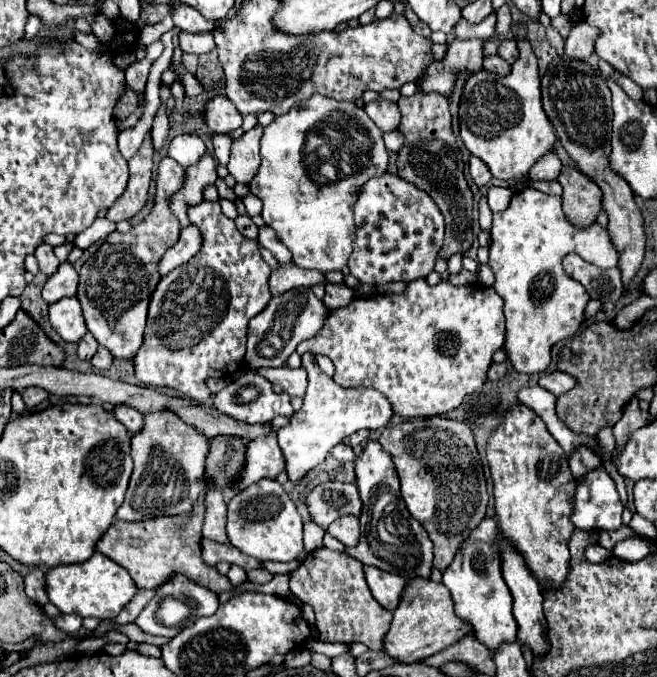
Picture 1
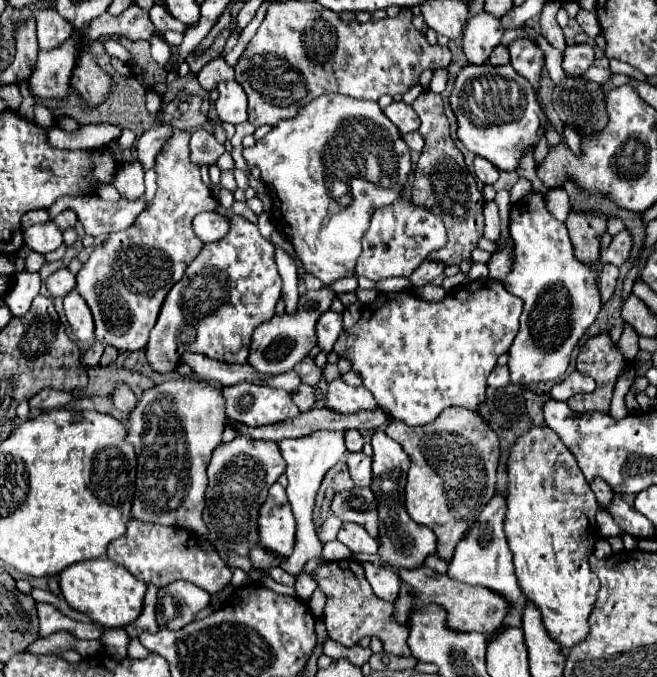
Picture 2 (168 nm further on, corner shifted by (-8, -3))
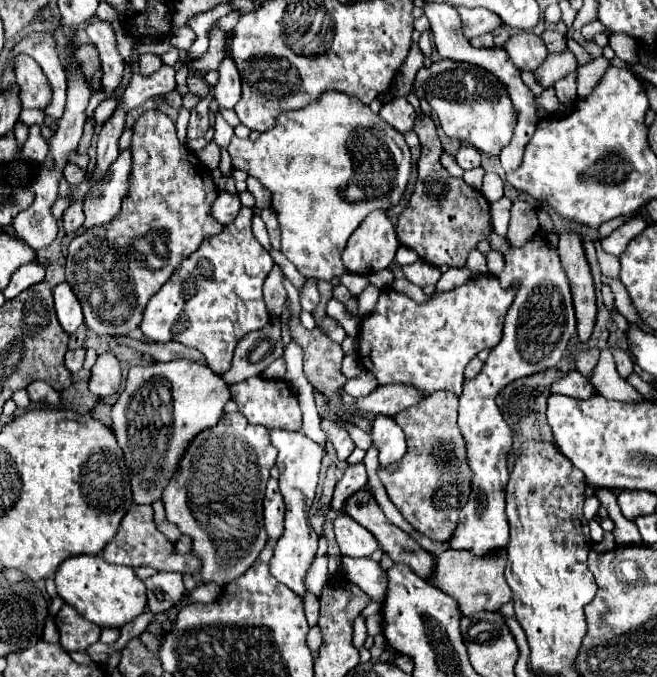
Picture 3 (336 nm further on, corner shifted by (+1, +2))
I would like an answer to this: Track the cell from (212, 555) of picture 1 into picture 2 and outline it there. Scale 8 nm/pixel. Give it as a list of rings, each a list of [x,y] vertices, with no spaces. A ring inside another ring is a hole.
[[[260,546],[252,548],[249,551],[248,557],[253,567],[263,570],[279,566],[282,561],[282,557],[278,557],[278,555]]]

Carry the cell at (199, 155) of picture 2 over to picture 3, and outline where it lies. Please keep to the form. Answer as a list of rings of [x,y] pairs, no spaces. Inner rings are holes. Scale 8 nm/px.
[[[201,100],[191,110],[191,120],[187,126],[187,138],[201,138],[207,130],[209,130],[209,104]]]

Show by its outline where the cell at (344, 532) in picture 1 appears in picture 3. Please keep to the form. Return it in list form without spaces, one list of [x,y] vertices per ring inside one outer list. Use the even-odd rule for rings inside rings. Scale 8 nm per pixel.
[[[351,516],[335,518],[333,526],[335,526],[337,544],[343,556],[351,556],[351,558],[371,556],[379,548],[377,538],[359,522],[355,522]]]

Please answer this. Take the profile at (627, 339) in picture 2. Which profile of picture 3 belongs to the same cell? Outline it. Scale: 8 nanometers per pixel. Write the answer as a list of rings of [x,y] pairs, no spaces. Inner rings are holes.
[[[613,350],[613,356],[617,362],[617,372],[621,374],[621,378],[627,378],[633,372],[633,362],[631,362],[629,354],[623,350]]]

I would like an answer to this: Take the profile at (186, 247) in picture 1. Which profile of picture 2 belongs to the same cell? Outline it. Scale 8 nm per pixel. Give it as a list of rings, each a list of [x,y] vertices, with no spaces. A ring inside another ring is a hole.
[[[214,211],[198,213],[192,221],[192,227],[202,243],[214,243],[228,233],[226,219],[222,219],[222,215],[218,215]]]

